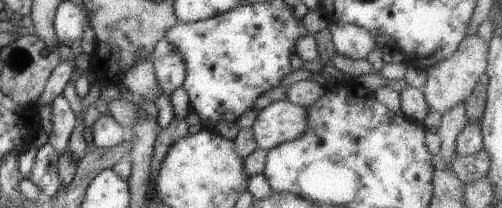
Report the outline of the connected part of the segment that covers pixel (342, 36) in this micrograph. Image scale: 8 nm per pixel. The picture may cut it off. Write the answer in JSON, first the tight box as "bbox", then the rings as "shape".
{"bbox":[327,22,377,60],"shape":[[[329,22],[327,28],[335,53],[344,59],[361,60],[377,48],[373,40],[374,35],[364,28],[340,22]]]}

